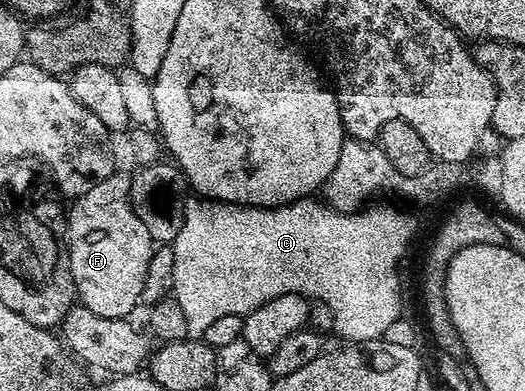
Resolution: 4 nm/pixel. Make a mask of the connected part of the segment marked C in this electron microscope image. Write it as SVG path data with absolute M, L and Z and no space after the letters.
M195 196L184 205L179 231L173 243L175 251L175 265L173 280L175 289L173 297L177 304L181 304L181 312L185 312L187 321L187 333L191 336L201 336L213 320L218 320L221 316L233 316L242 314L244 316L256 310L261 304L273 300L277 296L286 294L301 294L308 300L316 303L324 302L329 313L335 317L335 330L343 338L348 338L351 344L371 344L382 339L383 333L393 321L397 320L403 313L403 294L399 291L399 261L407 254L407 245L411 242L411 237L415 234L415 218L411 214L406 214L403 210L398 210L395 206L373 206L360 208L355 213L335 210L326 201L314 202L314 197L308 196L300 198L297 202L286 202L283 206L237 206L233 202L216 202L213 198Z

